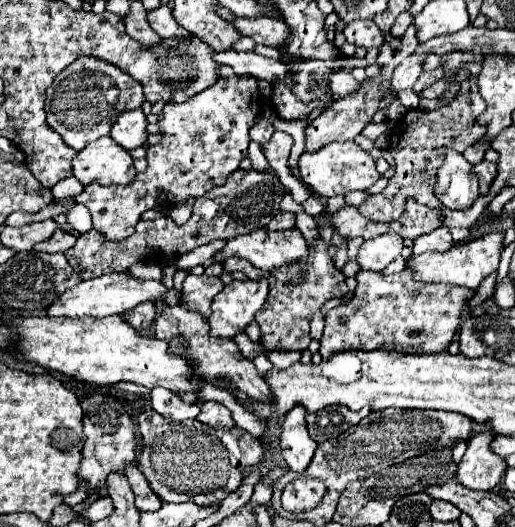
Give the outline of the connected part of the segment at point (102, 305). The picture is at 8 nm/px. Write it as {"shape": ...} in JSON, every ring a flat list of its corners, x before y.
{"shape":[[108,273,82,281,76,287,72,287,72,291,64,291,64,295,60,295,60,299,56,299,56,303,52,303,52,307,46,309,46,315,48,317,108,317,108,315,124,313,126,309,132,309,138,303,156,301,160,297,164,297,168,305,178,305,182,301,180,293,176,293,174,289,168,291,158,281,142,281,130,273]]}

